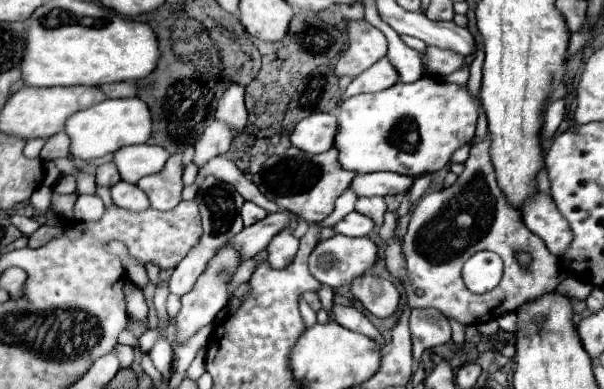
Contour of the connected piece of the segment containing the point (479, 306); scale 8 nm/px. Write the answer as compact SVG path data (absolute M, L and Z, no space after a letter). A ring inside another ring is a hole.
M489 140L471 146L469 160L457 182L439 194L431 192L419 202L401 242L407 266L407 282L403 282L407 304L411 308L439 308L447 318L453 318L459 324L483 324L515 312L519 304L533 300L543 292L553 292L559 282L569 276L559 258L547 252L543 240L525 228L519 212L503 198L489 160L489 146ZM479 250L497 252L505 264L499 286L485 294L471 292L461 280L463 264ZM521 250L531 254L533 260L529 266L521 266L515 260L515 254Z

